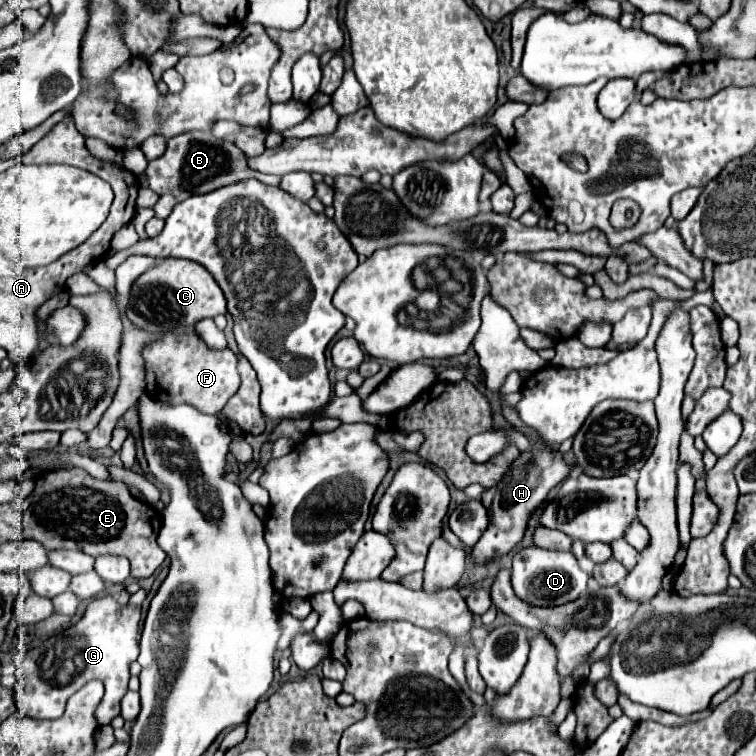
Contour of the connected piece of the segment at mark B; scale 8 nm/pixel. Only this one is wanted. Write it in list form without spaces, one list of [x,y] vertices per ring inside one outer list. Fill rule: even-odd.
[[[187,132],[177,138],[171,138],[167,142],[165,154],[161,158],[149,162],[145,174],[147,174],[145,186],[149,186],[151,190],[155,190],[159,194],[159,200],[153,206],[155,216],[163,218],[163,220],[171,214],[171,210],[177,202],[181,202],[189,196],[195,196],[195,194],[207,194],[211,190],[241,182],[245,178],[257,178],[265,184],[279,182],[277,176],[265,176],[265,174],[251,170],[247,166],[247,156],[243,154],[243,150],[239,150],[233,142],[215,138],[209,132]]]

